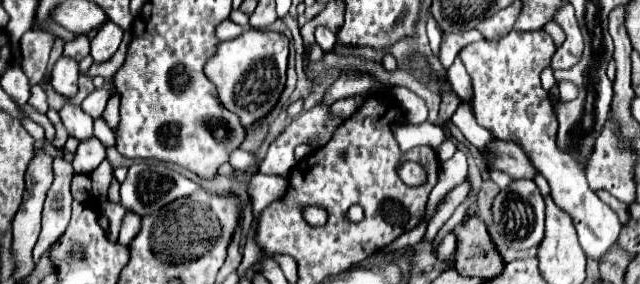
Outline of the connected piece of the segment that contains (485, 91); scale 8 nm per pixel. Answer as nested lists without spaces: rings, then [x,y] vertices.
[[[512,30],[500,40],[472,42],[464,46],[458,56],[462,58],[462,64],[472,80],[472,110],[478,124],[500,140],[512,140],[526,152],[526,156],[530,156],[534,168],[548,180],[554,202],[572,216],[586,258],[602,262],[616,244],[622,226],[612,208],[588,188],[580,162],[556,146],[558,120],[552,112],[548,92],[540,86],[540,72],[550,66],[554,50],[556,46],[544,30]]]

